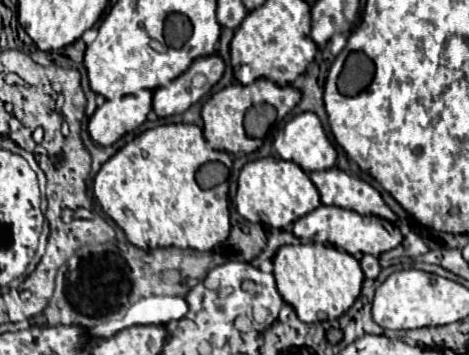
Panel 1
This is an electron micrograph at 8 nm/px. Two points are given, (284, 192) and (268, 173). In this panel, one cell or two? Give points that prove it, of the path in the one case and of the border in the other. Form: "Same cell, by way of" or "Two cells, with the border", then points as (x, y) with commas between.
Same cell, by way of (272, 185)

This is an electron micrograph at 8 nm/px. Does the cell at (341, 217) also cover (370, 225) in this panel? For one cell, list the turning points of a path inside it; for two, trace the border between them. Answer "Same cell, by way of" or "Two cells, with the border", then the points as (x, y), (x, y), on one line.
Same cell, by way of (354, 228)

